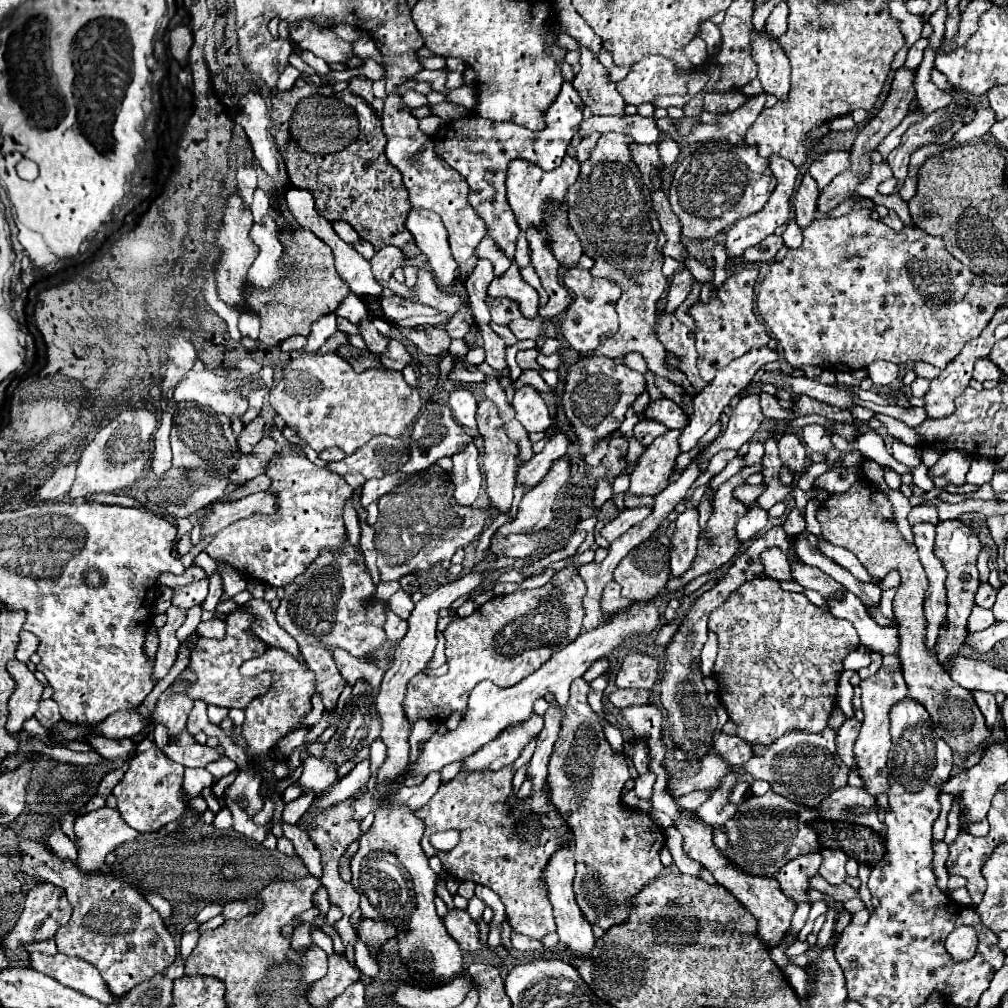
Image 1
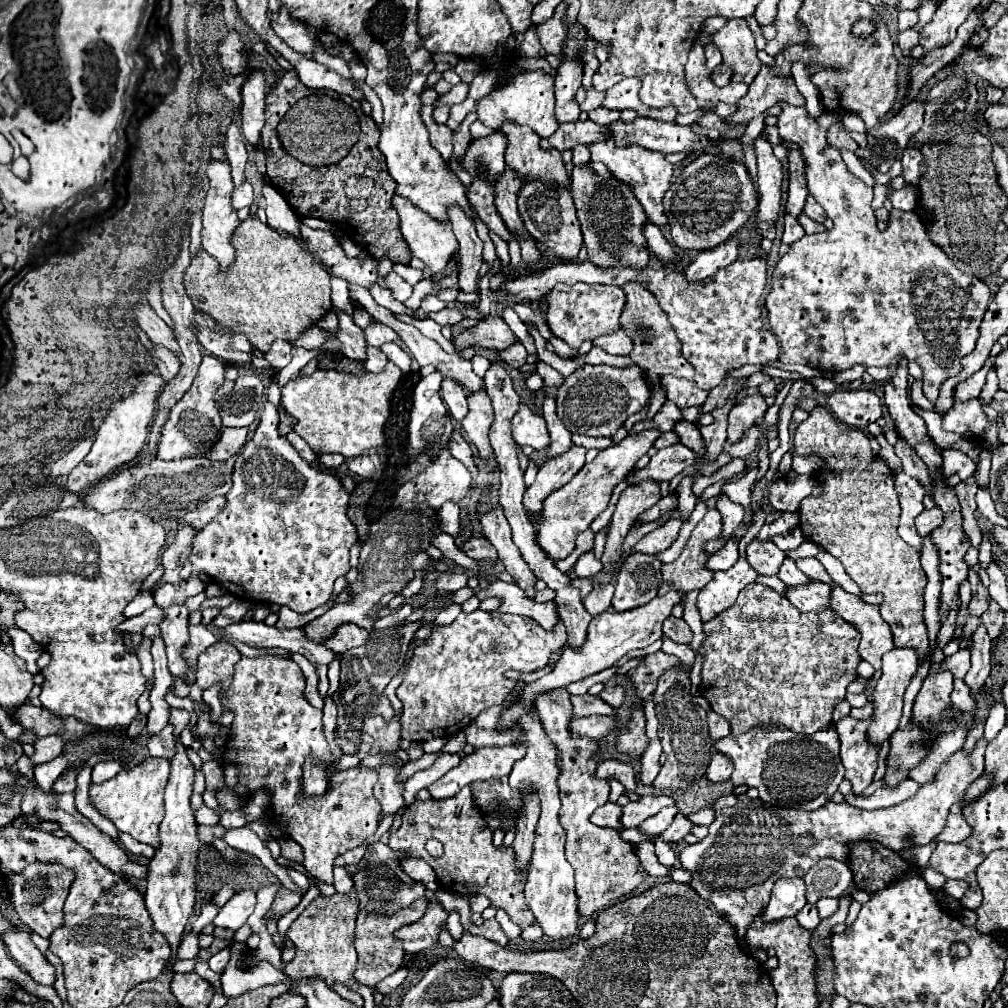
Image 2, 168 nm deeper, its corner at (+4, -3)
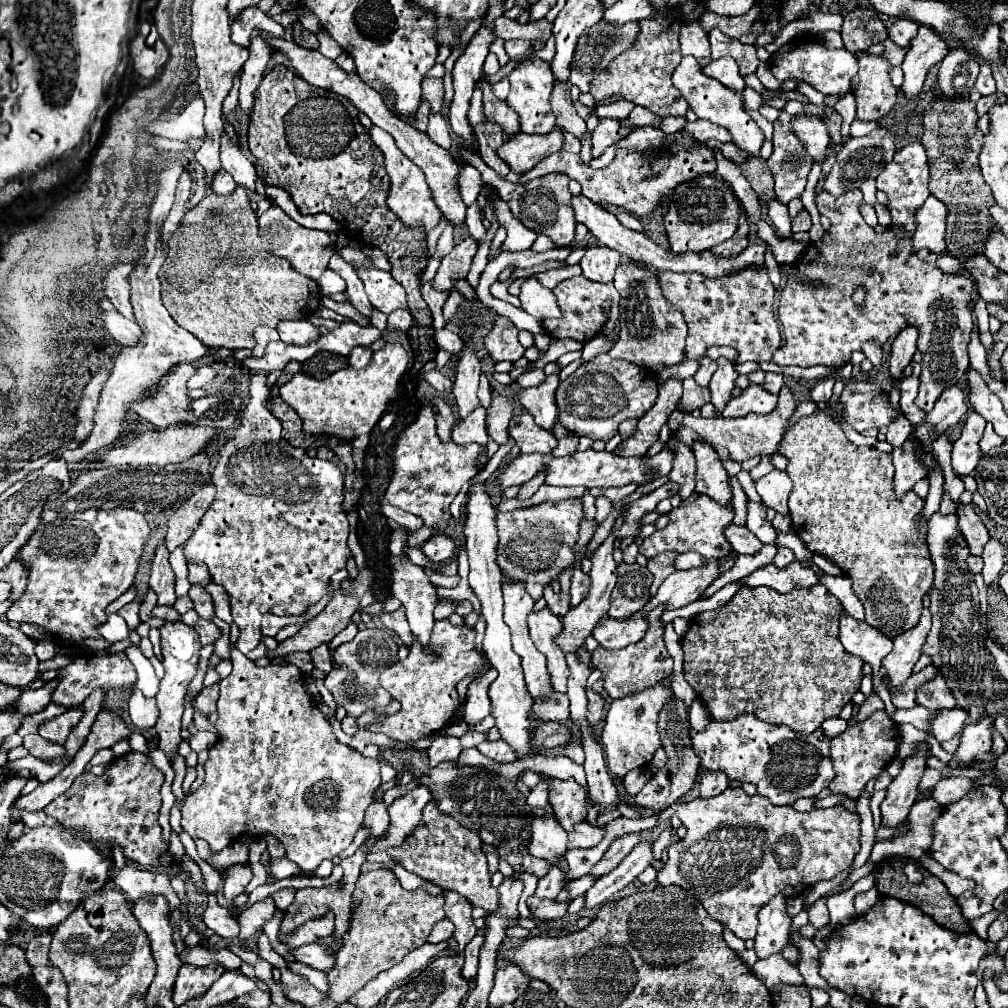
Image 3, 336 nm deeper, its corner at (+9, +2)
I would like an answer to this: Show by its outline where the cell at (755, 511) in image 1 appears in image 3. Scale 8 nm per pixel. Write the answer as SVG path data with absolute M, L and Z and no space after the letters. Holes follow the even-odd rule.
M681 553L675 559L675 567L677 569L693 569L693 567L699 567L703 561L705 561L705 557L699 557L697 553Z

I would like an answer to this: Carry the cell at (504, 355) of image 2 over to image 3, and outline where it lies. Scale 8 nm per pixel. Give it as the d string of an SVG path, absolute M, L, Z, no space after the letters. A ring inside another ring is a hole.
M497 317L493 329L485 335L483 347L491 355L493 361L511 361L515 363L517 359L523 357L523 347L517 341L519 329L507 319L507 317Z

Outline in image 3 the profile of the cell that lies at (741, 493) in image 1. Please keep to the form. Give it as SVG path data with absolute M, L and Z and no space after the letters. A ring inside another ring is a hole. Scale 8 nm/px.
M699 495L691 505L681 505L671 509L669 525L661 531L655 531L651 537L643 541L639 547L639 553L643 553L647 559L663 553L663 551L697 551L705 559L719 559L731 553L729 541L725 539L725 527L733 521L733 507L721 505L715 499L709 499L709 495Z

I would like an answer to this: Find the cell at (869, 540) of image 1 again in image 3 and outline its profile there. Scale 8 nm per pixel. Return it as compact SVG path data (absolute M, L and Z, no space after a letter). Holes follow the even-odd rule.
M821 409L809 417L801 417L785 433L779 453L789 459L787 473L793 479L793 491L789 495L793 531L813 553L827 555L853 579L853 591L865 605L869 625L877 627L889 639L915 627L921 617L923 597L933 585L933 563L925 543L925 531L917 529L915 523L915 517L923 509L925 501L913 491L909 491L901 501L895 499L891 455L873 447L853 445L845 437L837 419Z

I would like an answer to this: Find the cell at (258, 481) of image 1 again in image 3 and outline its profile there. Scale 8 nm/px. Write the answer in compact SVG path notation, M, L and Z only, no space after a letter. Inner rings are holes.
M205 485L171 515L167 523L167 537L165 537L165 547L169 551L175 551L181 543L185 543L191 537L201 517L213 503L213 495L215 495L215 487Z

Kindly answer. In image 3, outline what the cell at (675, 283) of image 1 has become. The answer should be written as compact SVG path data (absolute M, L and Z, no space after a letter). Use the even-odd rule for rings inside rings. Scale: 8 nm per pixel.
M743 213L741 219L739 219L739 227L735 231L735 235L731 239L727 239L725 243L713 247L713 255L717 257L733 257L733 255L739 255L749 243L747 243L747 233L749 233L749 219L747 215Z

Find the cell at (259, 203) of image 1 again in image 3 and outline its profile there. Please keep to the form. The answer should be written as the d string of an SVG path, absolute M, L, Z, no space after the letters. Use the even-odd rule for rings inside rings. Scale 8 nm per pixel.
M217 171L215 175L215 183L213 183L213 191L217 195L231 195L235 191L237 183L233 183L233 177L229 177L225 171Z

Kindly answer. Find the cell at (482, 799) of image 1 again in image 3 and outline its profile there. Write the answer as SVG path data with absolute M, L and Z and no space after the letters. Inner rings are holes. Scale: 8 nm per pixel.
M429 801L423 809L421 823L413 829L413 835L409 835L409 839L405 839L401 847L389 847L387 853L393 855L407 871L431 881L443 891L457 891L471 905L481 907L489 913L497 911L499 891L491 885L487 857L481 849L481 839L477 831L461 827L451 815L441 813L437 803Z

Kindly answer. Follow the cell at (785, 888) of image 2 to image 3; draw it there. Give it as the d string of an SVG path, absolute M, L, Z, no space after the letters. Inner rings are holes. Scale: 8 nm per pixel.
M777 895L759 911L759 927L755 937L755 951L765 959L781 951L789 943L791 915L787 913L787 897Z

